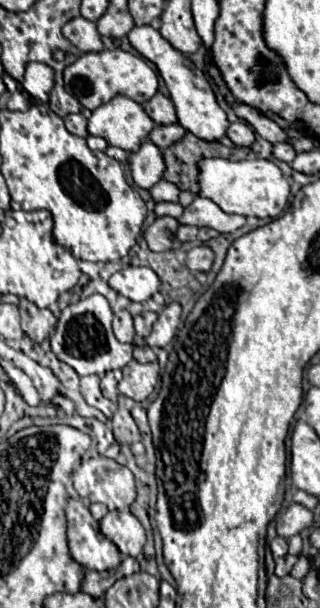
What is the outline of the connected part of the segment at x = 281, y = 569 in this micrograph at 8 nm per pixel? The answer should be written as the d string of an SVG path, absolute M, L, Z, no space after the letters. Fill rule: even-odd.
M294 556L278 558L278 560L276 560L276 570L274 570L274 574L276 574L278 578L284 578L286 574L290 574L290 570L292 570L294 562L296 562L296 558L294 558Z

